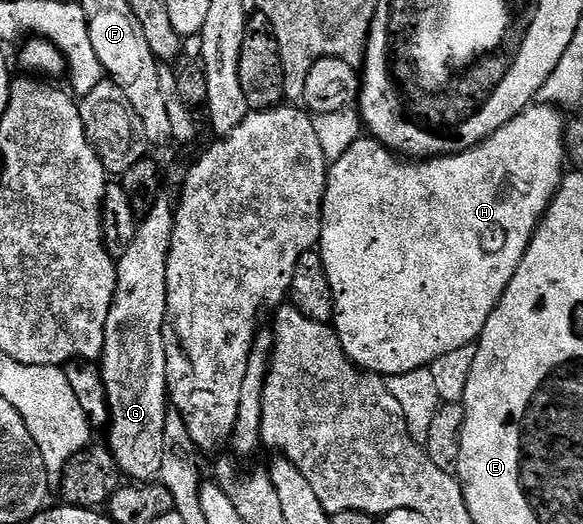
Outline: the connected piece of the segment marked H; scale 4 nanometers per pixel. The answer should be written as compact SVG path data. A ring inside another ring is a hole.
M530 105L524 111L520 111L507 125L500 127L491 137L484 139L478 147L459 151L456 155L430 157L420 161L410 161L390 151L377 139L360 137L347 149L343 157L331 163L323 197L319 250L333 294L331 326L337 332L349 360L356 367L382 377L411 373L420 367L428 367L439 357L443 357L443 353L463 349L463 345L468 343L476 344L487 325L487 317L491 317L495 305L499 305L507 285L511 285L511 277L515 277L515 269L519 269L519 261L523 261L531 237L541 224L541 218L545 215L550 201L561 188L562 178L567 171L565 153L567 119L560 114L564 115L553 105Z

